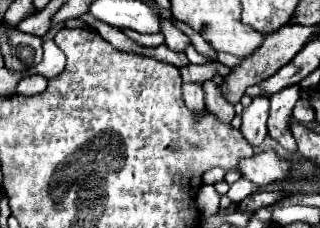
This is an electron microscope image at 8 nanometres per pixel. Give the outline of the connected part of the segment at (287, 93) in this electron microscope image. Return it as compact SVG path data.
M289 86L269 98L271 108L269 108L269 120L267 120L267 134L287 150L297 148L295 138L289 130L289 120L291 120L291 112L295 108L295 102L299 98L301 98L299 86Z

